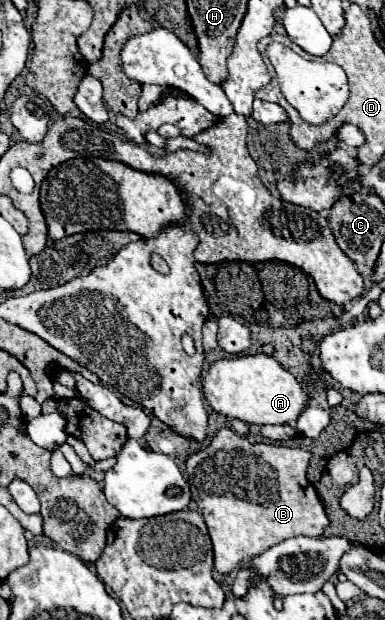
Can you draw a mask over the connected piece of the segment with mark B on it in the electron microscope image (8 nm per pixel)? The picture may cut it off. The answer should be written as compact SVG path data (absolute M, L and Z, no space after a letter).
M220 428L208 446L190 454L186 460L188 482L192 500L198 512L204 516L212 544L214 544L214 568L222 574L232 572L242 560L252 560L264 550L294 536L322 536L330 524L326 508L316 488L306 478L310 452L302 448L286 448L274 444L250 444L244 436L232 428Z

